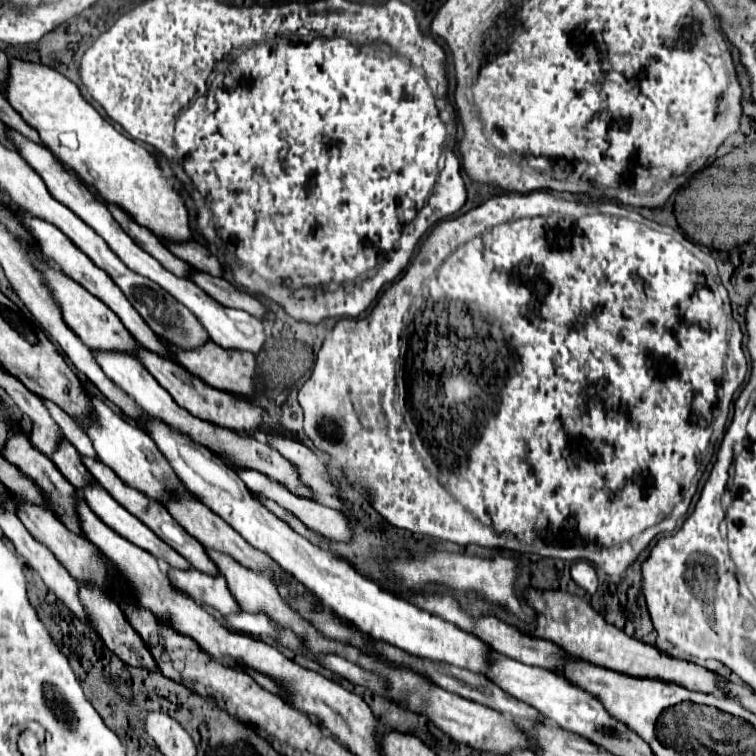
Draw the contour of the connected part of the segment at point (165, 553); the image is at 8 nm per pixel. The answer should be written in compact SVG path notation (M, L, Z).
M85 487L83 495L89 507L95 511L95 515L99 515L99 519L103 519L103 523L107 523L115 533L123 535L137 547L149 551L157 559L163 559L171 567L189 567L189 561L185 557L181 557L165 541L161 541L147 525L133 517L125 507L121 507L103 487Z

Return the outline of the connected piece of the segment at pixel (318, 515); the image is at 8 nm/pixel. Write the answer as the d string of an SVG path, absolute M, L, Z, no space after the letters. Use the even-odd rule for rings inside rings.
M235 469L235 471L251 491L263 493L265 497L271 497L281 507L291 511L293 515L299 515L299 519L309 529L321 533L325 539L335 541L335 543L349 543L353 539L351 523L343 513L329 509L325 505L319 505L315 501L295 497L283 485L271 481L269 477L261 475L259 471L251 471L251 469Z

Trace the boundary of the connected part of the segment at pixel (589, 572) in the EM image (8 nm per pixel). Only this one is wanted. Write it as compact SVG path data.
M577 561L573 567L571 567L571 577L573 581L583 587L587 593L595 593L597 591L597 573L593 569L593 565L589 565L587 561Z

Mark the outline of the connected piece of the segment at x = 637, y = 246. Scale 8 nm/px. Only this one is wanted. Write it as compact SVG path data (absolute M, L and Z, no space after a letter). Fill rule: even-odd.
M535 191L525 195L505 193L505 195L487 199L483 205L466 213L455 212L456 215L453 213L445 217L424 236L406 273L377 299L375 307L365 317L339 319L333 331L327 335L321 351L317 353L317 361L311 377L299 389L299 403L305 411L303 431L313 443L313 447L323 449L327 455L333 457L333 463L343 469L345 481L349 485L369 493L369 501L373 503L373 507L395 527L407 529L411 533L439 537L459 545L473 543L483 547L505 547L519 553L539 553L541 557L559 557L569 561L587 559L599 565L607 575L621 577L627 573L627 569L639 557L641 549L645 549L655 535L673 533L677 529L677 523L687 513L691 497L697 491L699 479L695 479L695 485L691 487L689 483L699 471L699 457L701 457L701 467L703 467L701 473L703 473L705 466L715 456L717 443L723 435L725 421L729 415L729 406L733 402L733 395L745 379L747 365L741 349L743 335L733 318L728 291L719 277L716 258L687 240L688 238L679 229L660 225L641 217L637 211L629 211L629 208L615 201L599 201L599 203L585 203L581 199L567 201L547 191ZM425 300L431 301L429 307L423 307L415 317ZM443 367L447 367L451 375L447 375L447 379L439 383L437 373L441 373ZM399 398L407 399L401 404ZM417 451L439 451L439 455L435 453L417 455Z

